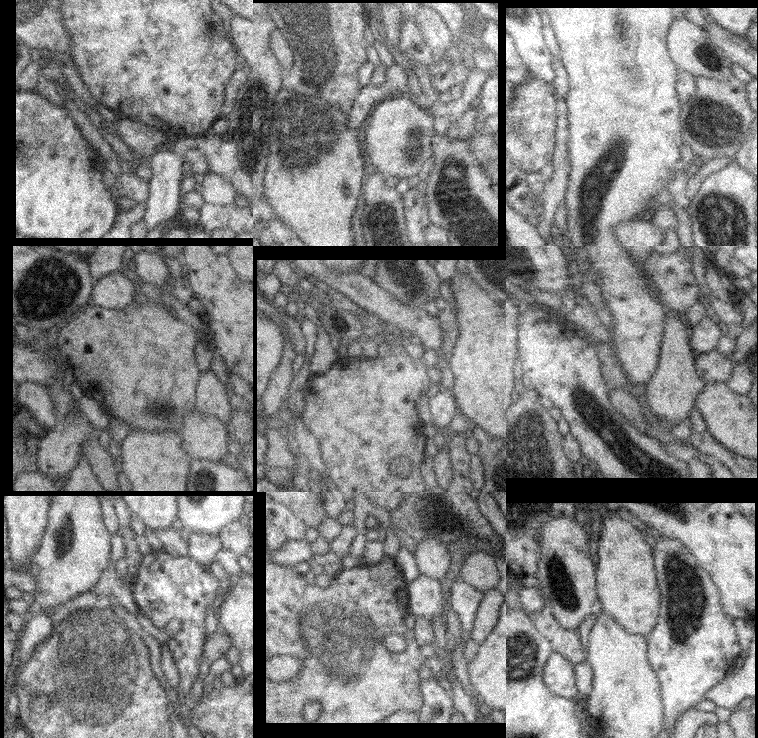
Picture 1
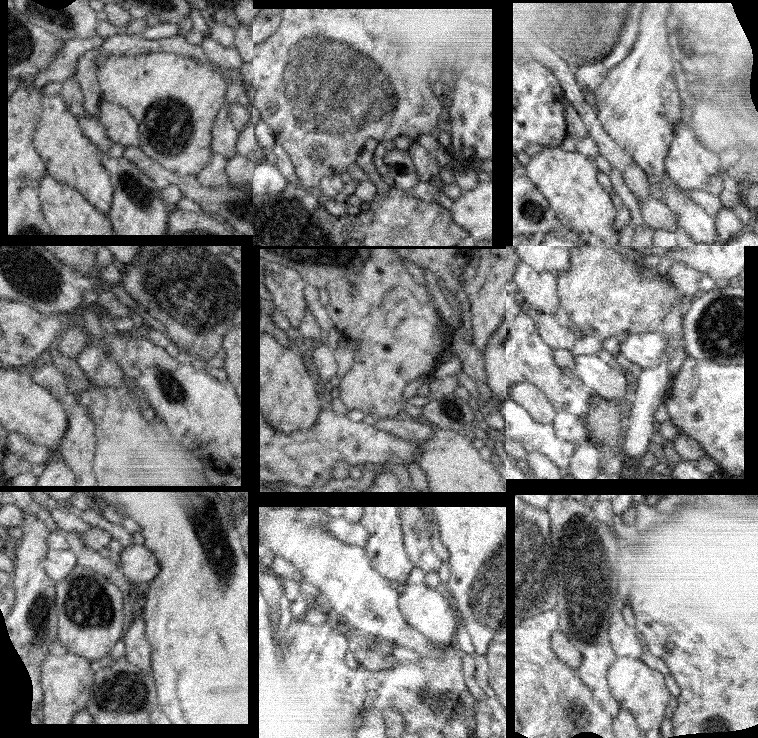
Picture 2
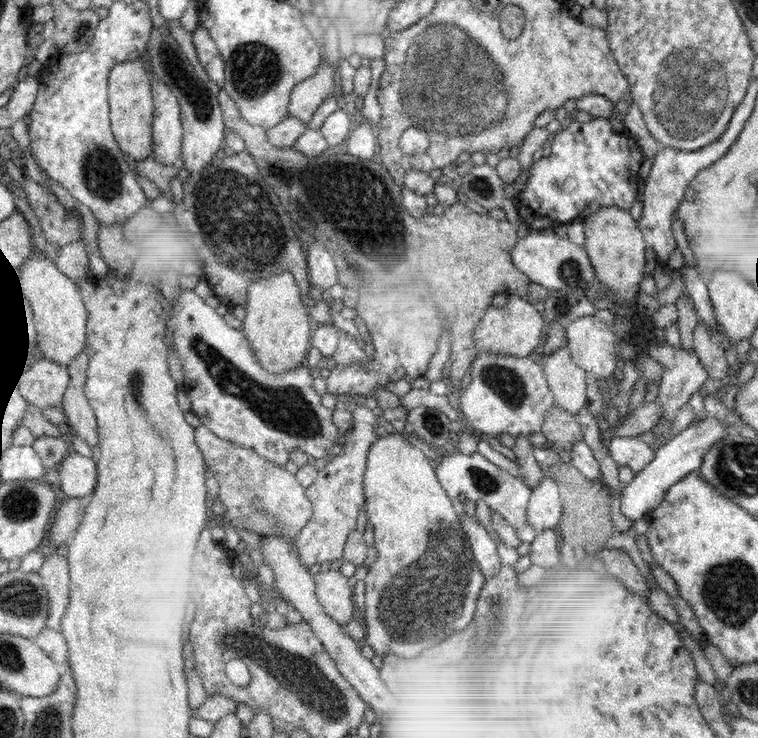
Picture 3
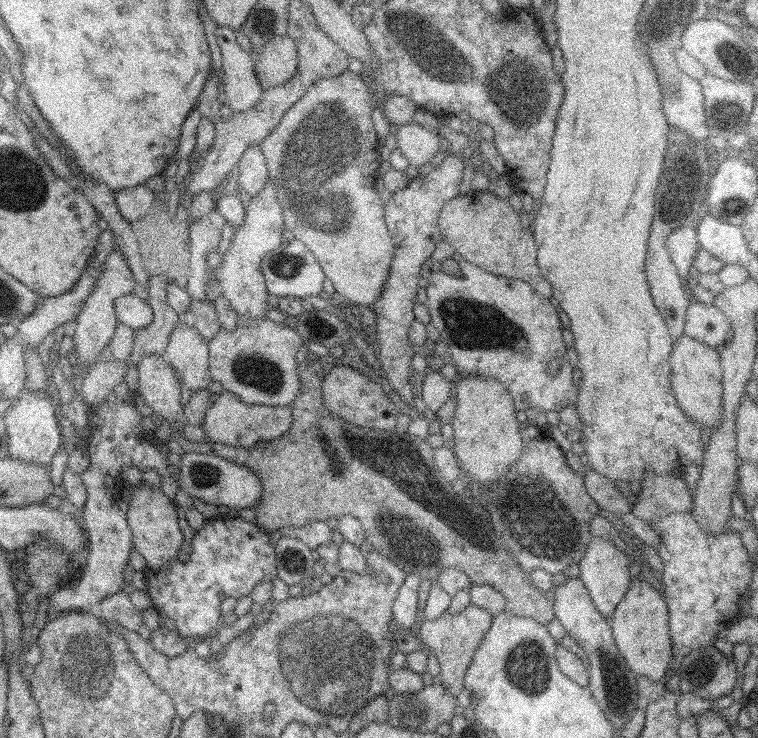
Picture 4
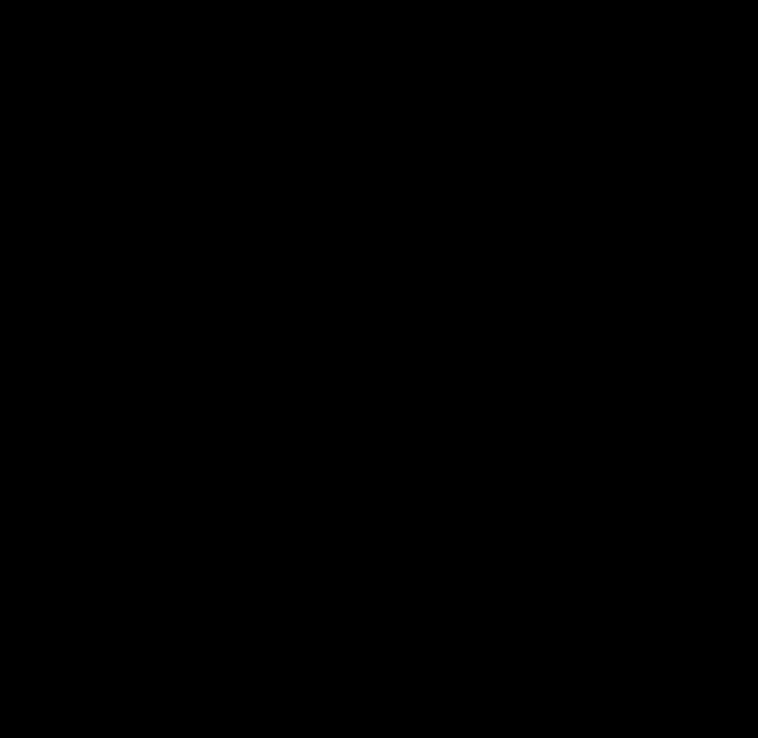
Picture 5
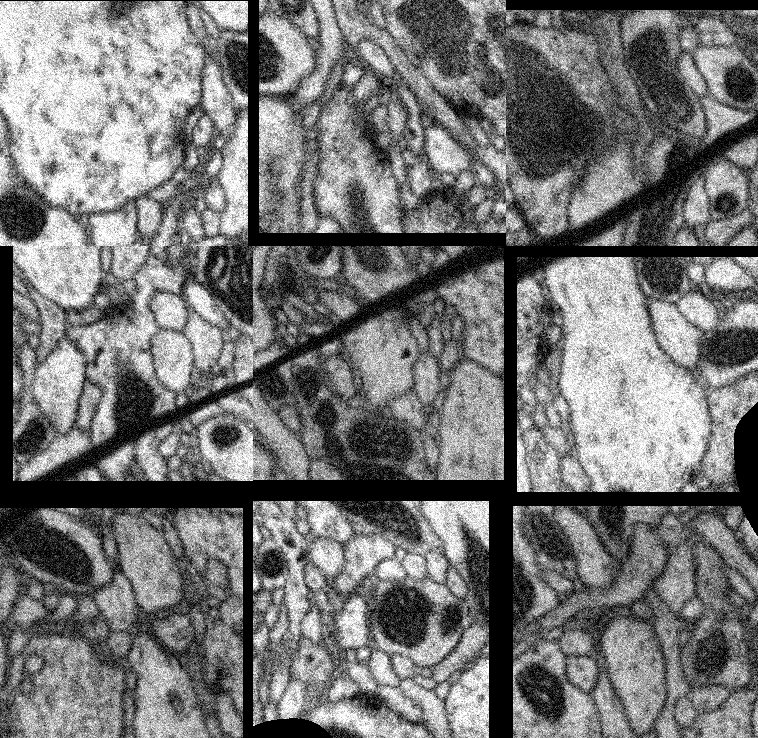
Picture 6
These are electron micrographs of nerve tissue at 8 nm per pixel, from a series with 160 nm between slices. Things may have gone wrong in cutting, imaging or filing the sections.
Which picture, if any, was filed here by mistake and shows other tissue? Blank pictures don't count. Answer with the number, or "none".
none

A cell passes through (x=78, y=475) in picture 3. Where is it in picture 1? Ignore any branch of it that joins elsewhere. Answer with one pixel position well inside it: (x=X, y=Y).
(x=641, y=237)

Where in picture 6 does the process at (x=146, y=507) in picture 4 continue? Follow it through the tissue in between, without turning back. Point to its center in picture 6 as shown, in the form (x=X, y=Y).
(x=143, y=555)

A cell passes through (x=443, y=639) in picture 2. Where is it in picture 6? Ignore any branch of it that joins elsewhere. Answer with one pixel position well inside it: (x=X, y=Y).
(x=446, y=154)

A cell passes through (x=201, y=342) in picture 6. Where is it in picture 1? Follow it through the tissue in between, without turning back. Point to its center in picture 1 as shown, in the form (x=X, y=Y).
(x=212, y=399)

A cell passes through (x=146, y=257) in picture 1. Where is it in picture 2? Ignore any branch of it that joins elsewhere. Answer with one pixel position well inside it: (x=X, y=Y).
(x=602, y=379)

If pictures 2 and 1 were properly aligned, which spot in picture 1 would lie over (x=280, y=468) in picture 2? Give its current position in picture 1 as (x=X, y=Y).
(x=506, y=293)

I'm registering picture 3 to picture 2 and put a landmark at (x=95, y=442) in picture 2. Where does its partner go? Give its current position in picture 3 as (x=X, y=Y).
(x=97, y=348)

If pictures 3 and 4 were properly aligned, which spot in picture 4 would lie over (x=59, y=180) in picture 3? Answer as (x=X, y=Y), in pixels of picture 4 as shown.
(x=712, y=535)

